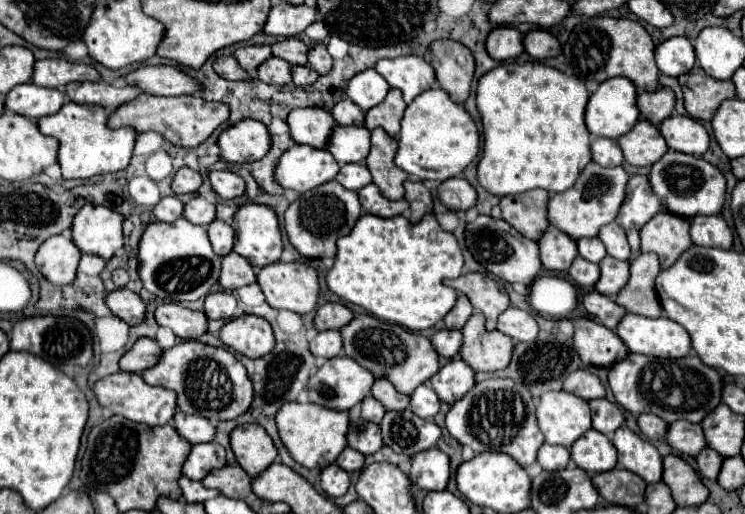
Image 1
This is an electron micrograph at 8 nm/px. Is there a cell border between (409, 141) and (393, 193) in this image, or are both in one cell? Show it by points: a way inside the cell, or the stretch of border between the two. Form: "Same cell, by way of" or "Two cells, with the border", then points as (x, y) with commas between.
Two cells, with the border (397, 138), (399, 147), (394, 161), (395, 164), (400, 169), (402, 169), (402, 171), (405, 171), (409, 175), (409, 178)

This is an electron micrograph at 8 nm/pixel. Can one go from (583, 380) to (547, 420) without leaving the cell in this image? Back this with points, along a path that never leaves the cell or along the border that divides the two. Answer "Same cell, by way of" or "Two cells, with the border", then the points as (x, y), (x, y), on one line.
Two cells, with the border (563, 390), (568, 391), (569, 394), (580, 396), (582, 399), (585, 399), (589, 402)

